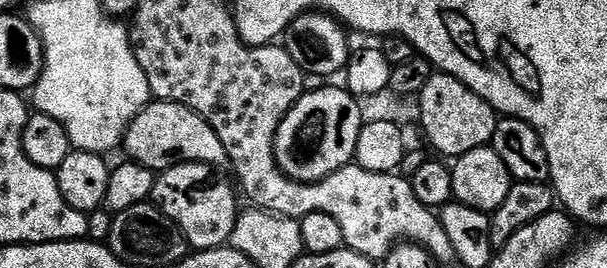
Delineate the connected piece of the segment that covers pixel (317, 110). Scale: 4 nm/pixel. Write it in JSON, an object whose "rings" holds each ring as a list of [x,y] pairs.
{"rings":[[[341,88],[305,92],[293,103],[272,140],[277,167],[285,176],[303,185],[313,184],[349,164],[350,149],[347,144],[344,146],[344,112],[348,101],[349,94]]]}

